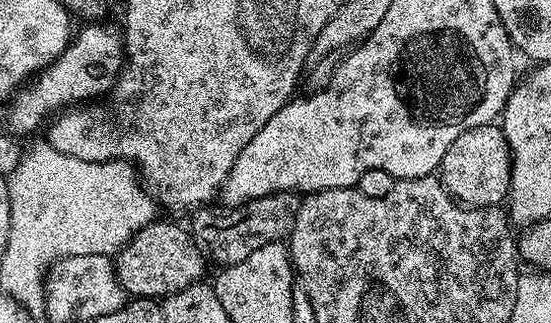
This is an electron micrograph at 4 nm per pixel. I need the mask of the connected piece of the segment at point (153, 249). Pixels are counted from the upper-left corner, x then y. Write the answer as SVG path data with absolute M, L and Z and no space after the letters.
M157 220L135 231L132 239L115 255L116 279L132 298L163 300L205 277L204 258L206 262L205 251L185 227L183 230L176 222Z

